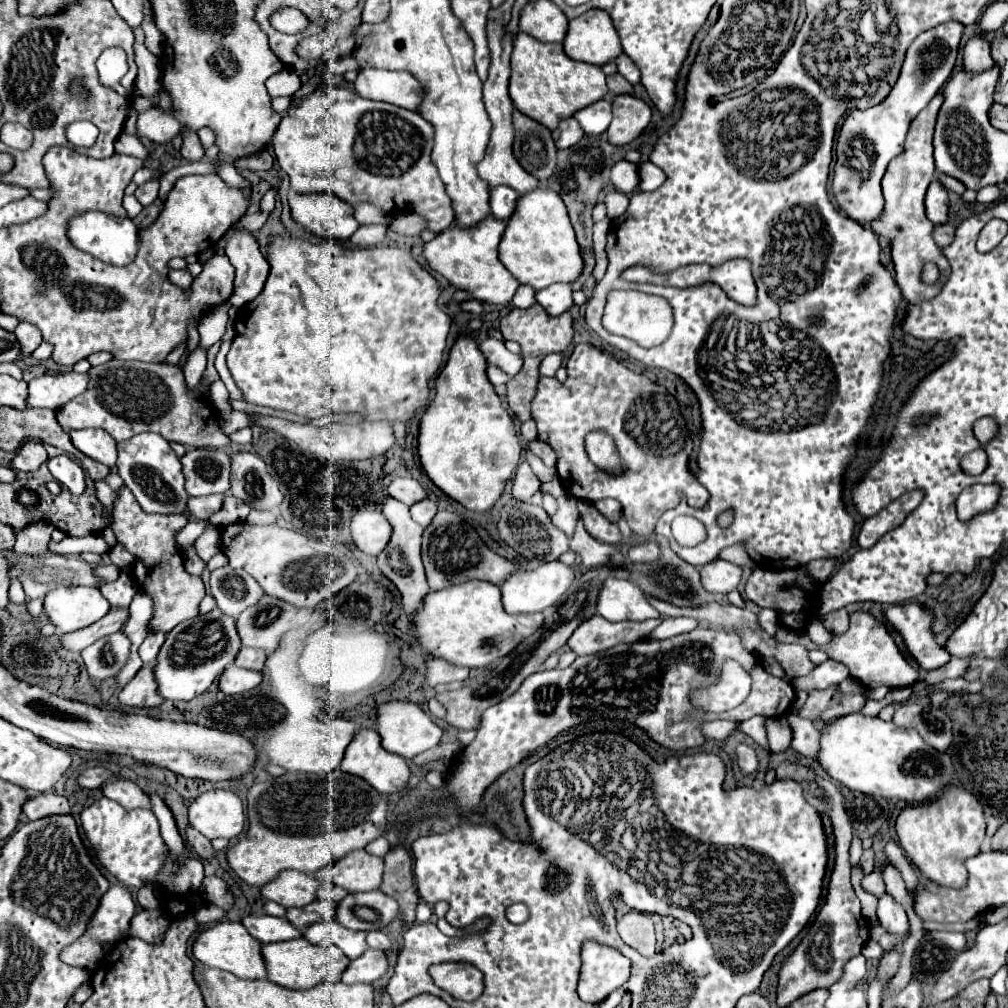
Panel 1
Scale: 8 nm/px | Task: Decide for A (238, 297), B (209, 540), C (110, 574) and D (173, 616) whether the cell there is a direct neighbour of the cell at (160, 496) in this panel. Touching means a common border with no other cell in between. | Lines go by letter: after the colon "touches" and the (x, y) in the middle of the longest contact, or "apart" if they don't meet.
A: apart
B: apart
C: apart
D: touches (144, 510)

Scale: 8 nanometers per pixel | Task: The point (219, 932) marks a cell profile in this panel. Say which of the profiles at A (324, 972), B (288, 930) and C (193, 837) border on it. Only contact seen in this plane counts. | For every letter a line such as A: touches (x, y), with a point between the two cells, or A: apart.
A: touches (264, 961)
B: touches (250, 933)
C: apart

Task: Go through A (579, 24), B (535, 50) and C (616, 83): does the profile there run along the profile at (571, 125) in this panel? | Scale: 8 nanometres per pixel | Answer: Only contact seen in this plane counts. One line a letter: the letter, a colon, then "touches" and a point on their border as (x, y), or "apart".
A: apart
B: touches (560, 121)
C: apart

